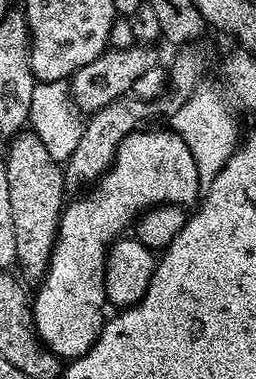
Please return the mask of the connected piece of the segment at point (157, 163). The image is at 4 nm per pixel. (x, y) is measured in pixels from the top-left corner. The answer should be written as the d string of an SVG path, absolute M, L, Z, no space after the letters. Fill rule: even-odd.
M141 129L125 136L118 145L116 159L112 166L91 188L89 195L67 204L60 213L60 228L56 234L56 244L52 250L52 259L48 262L48 272L39 284L40 292L34 295L34 314L36 316L36 333L40 342L49 351L59 355L61 360L71 361L78 353L90 351L94 337L100 334L100 302L105 302L104 267L108 264L109 250L117 237L137 222L139 216L151 207L159 207L166 203L177 205L195 204L202 191L198 165L194 161L194 153L186 145L186 141L172 129L166 131L148 131Z

